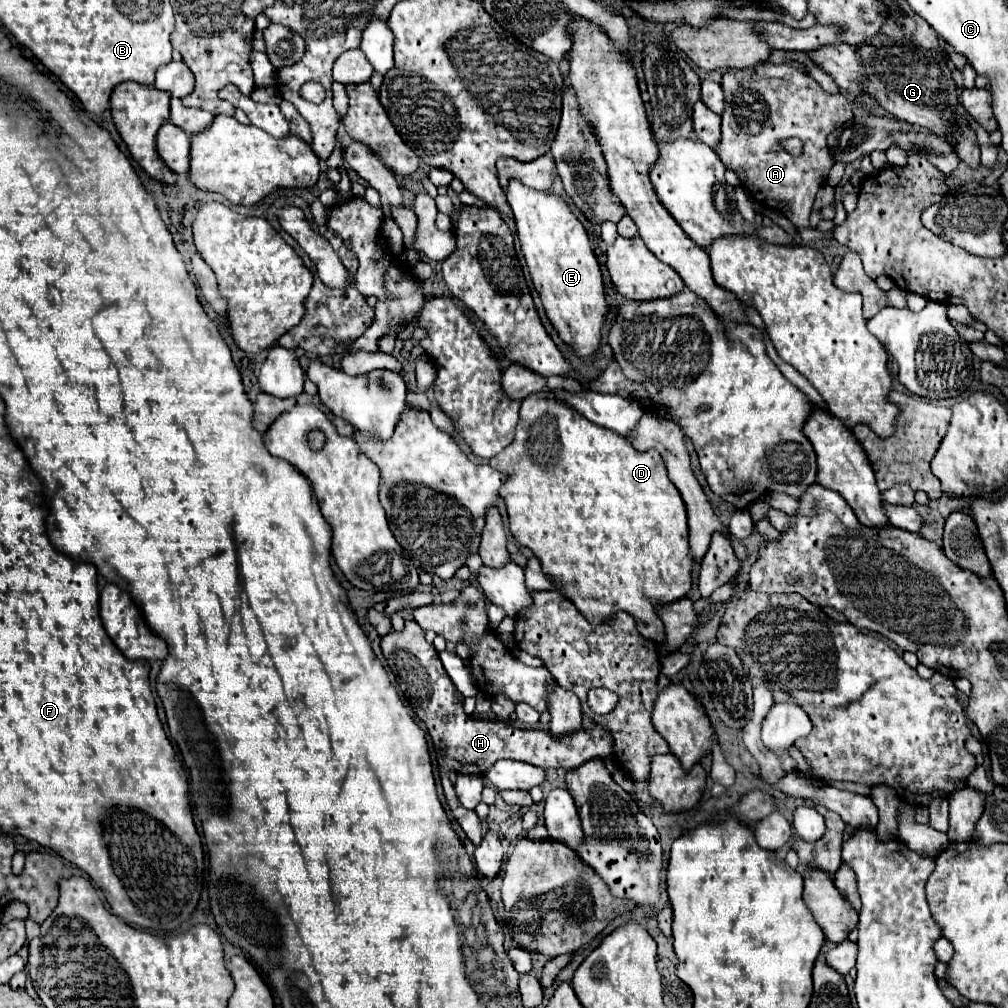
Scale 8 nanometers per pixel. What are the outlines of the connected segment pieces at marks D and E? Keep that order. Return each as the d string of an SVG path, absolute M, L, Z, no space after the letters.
M542 391L542 393L536 393L536 395L526 397L522 401L520 421L518 421L518 427L516 427L514 441L504 451L500 451L496 457L488 459L488 465L498 469L498 471L504 471L508 475L506 483L500 489L500 497L504 499L506 509L508 509L508 529L510 529L510 533L514 535L514 539L520 545L528 547L540 559L542 573L548 579L552 579L552 583L556 583L556 589L562 591L564 595L568 595L568 599L572 599L572 603L578 607L578 611L592 625L600 625L604 621L610 621L616 613L624 611L624 613L634 617L636 629L640 631L642 637L652 639L654 643L662 643L666 639L666 633L664 633L664 625L662 625L662 619L658 617L656 609L660 605L674 603L674 601L688 595L688 591L692 587L692 567L694 567L694 559L692 559L690 545L688 545L686 505L684 505L684 499L680 497L680 491L676 491L676 485L668 479L662 455L658 451L638 453L634 447L628 447L628 441L622 435L616 435L614 431L608 431L604 427L590 423L580 413L576 413L574 409L558 403L554 397L550 397L546 391Z
M512 179L506 195L518 227L520 247L544 311L560 339L572 347L580 359L590 363L600 349L608 303L604 295L602 273L596 255L592 253L586 229L570 211L570 207L550 191L532 191L530 187L524 187L520 181Z

